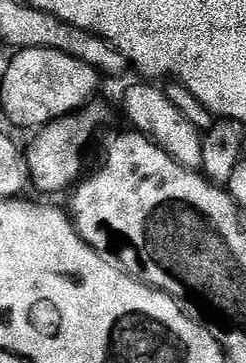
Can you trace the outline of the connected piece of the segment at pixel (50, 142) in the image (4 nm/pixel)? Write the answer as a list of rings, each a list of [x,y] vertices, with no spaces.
[[[88,103],[83,108],[65,117],[57,118],[44,125],[31,142],[25,145],[25,156],[30,184],[43,193],[66,194],[84,176],[83,156],[91,145],[91,140],[99,133],[99,128],[110,119],[111,113],[103,105]]]

